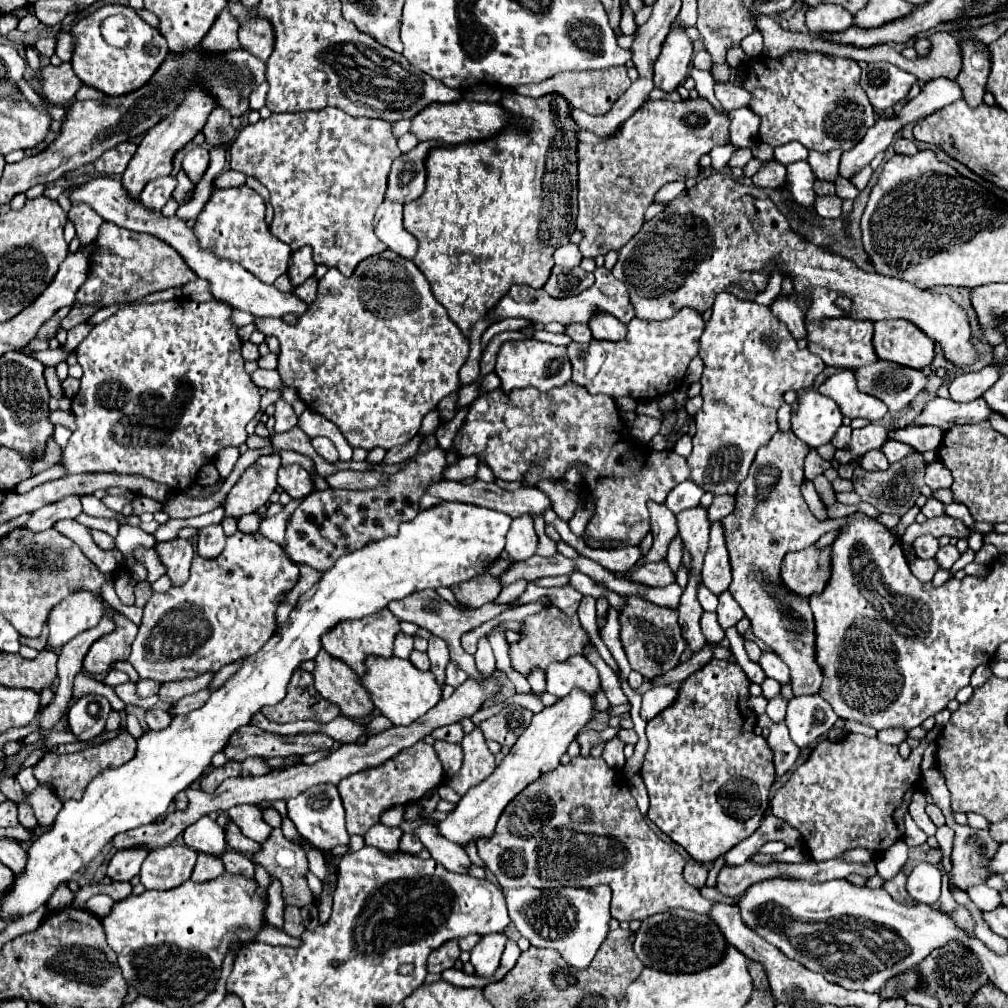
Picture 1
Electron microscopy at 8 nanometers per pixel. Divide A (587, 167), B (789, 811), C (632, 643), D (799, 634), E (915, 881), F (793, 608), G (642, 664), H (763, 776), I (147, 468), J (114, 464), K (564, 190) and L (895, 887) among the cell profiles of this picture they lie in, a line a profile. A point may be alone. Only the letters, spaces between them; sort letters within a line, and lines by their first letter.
A
B
C G
D F
E
H
I J
K
L

